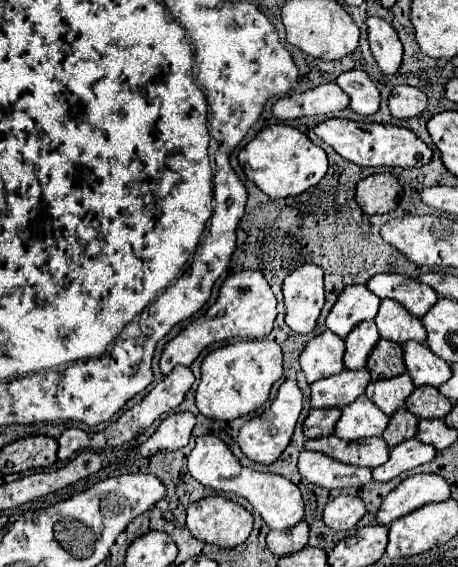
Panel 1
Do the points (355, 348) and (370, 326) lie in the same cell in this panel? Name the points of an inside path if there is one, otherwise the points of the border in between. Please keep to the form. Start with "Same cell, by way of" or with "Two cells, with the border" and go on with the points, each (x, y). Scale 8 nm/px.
Same cell, by way of (367, 341)

